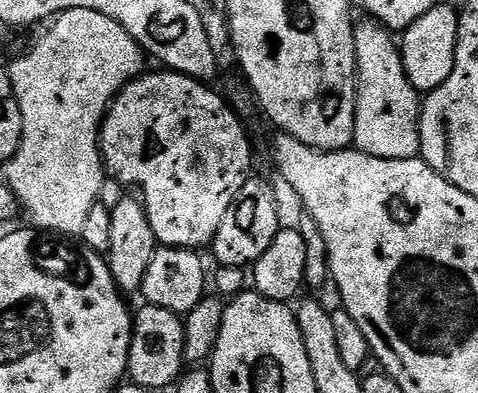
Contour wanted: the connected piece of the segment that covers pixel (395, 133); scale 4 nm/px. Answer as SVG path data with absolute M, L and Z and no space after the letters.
M361 19L356 21L353 29L357 47L357 113L353 144L356 151L375 158L412 160L421 151L419 121L422 101L405 77L398 41L376 20Z

